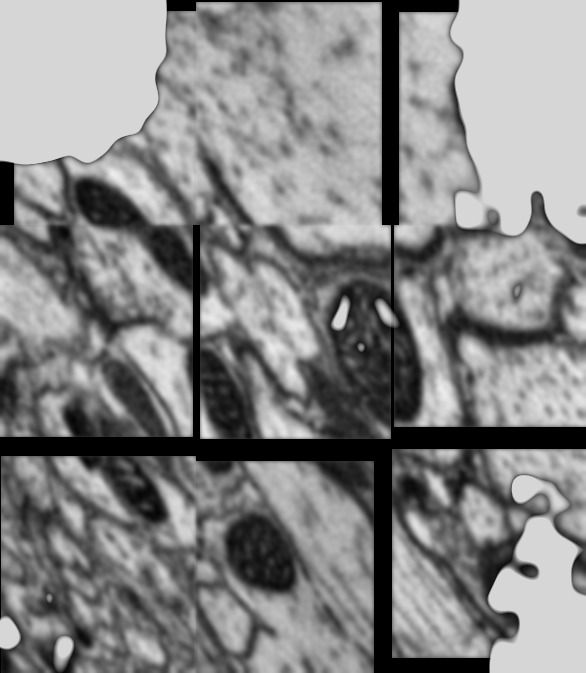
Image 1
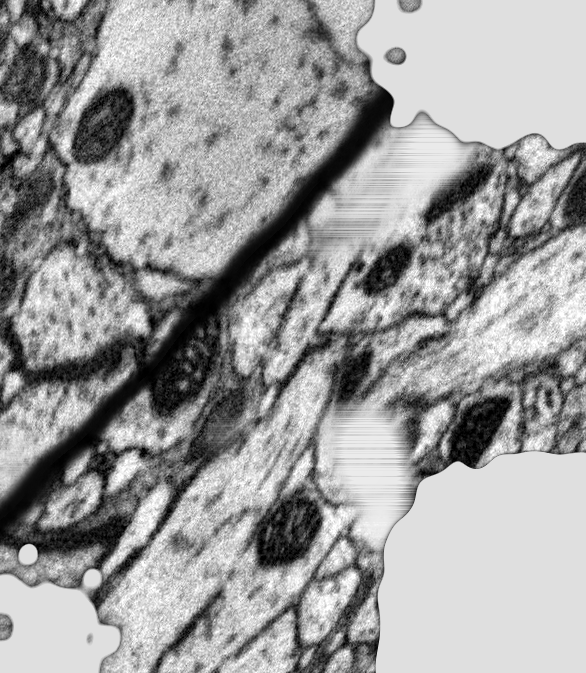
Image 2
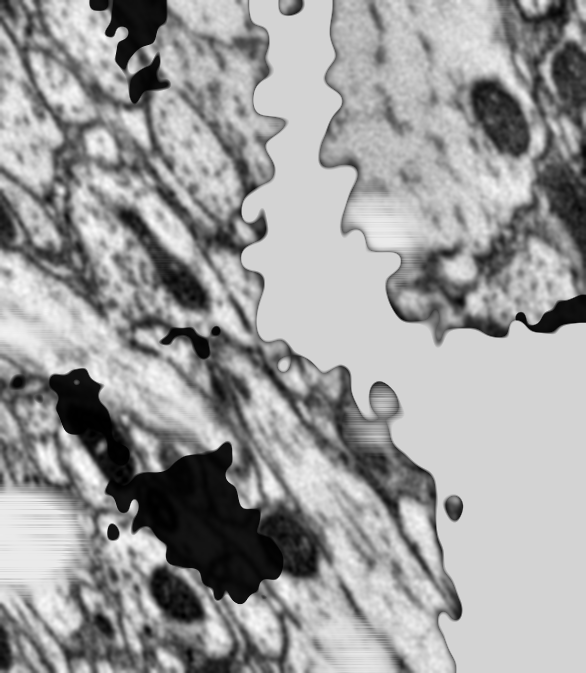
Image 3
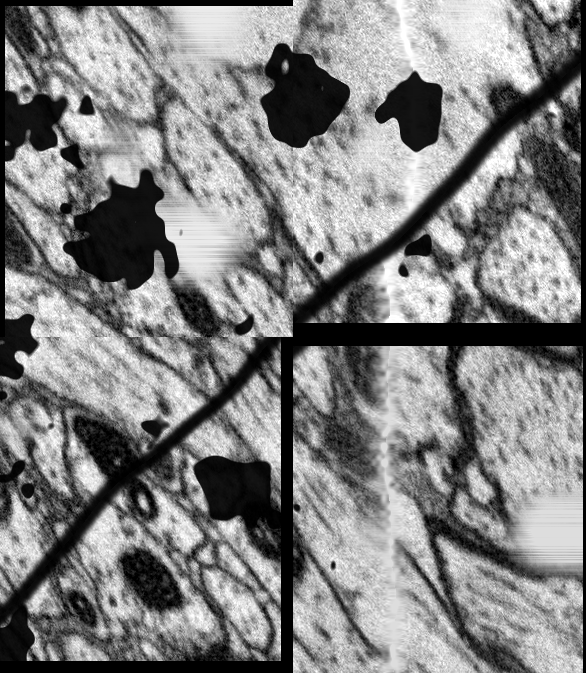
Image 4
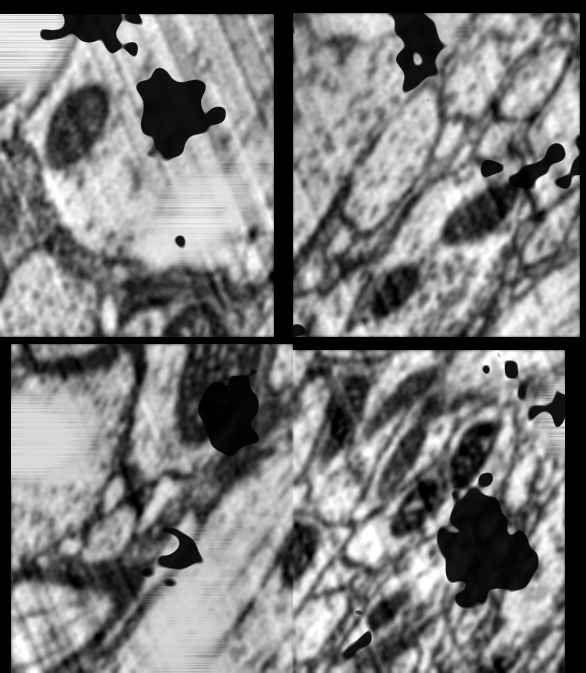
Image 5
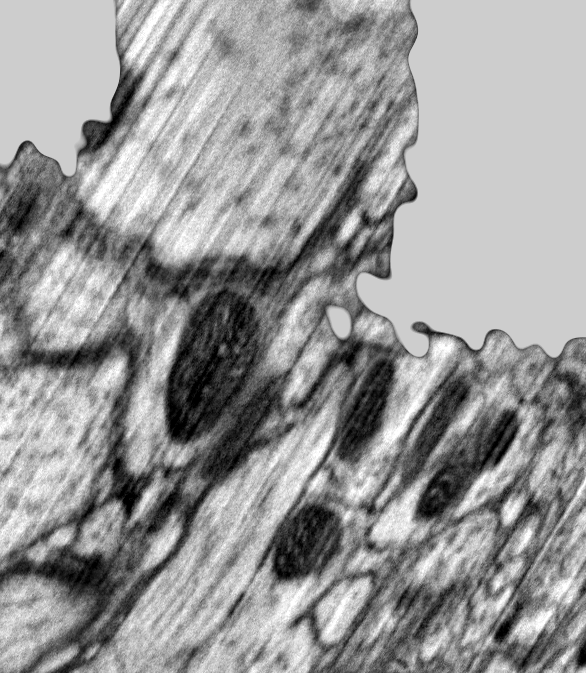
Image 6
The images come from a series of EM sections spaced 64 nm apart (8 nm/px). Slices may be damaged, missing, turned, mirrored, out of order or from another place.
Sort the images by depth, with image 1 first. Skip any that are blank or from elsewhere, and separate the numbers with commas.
1, 6, 5, 2, 3, 4

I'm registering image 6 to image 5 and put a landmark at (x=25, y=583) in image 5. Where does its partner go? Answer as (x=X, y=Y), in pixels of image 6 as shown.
(x=14, y=576)

